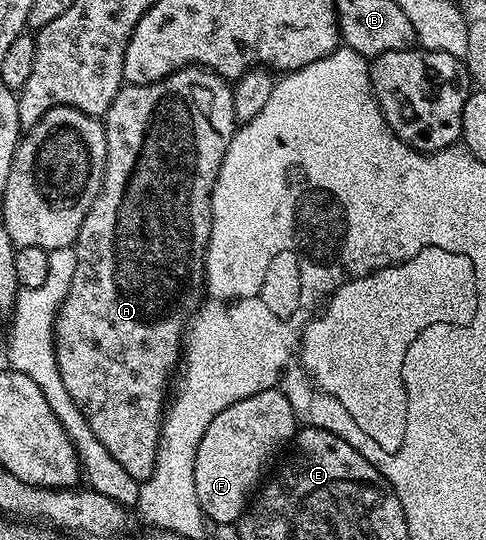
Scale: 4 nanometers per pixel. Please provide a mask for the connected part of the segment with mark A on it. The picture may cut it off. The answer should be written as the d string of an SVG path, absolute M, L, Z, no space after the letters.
M200 67L180 69L150 85L126 83L122 85L119 95L115 95L111 107L105 112L103 124L107 135L105 178L101 184L101 193L87 211L87 219L83 219L83 227L75 242L78 266L75 268L75 277L71 281L70 290L67 291L56 316L57 363L64 386L67 387L71 399L78 405L79 411L86 417L95 437L115 457L115 461L131 475L131 479L142 482L153 474L157 459L157 444L161 438L161 423L167 408L167 394L171 389L171 378L178 372L179 362L183 357L183 342L191 318L201 308L205 295L205 252L211 235L213 184L217 182L219 167L227 155L227 147L239 128L233 106L233 85L219 74L212 73L210 69Z

